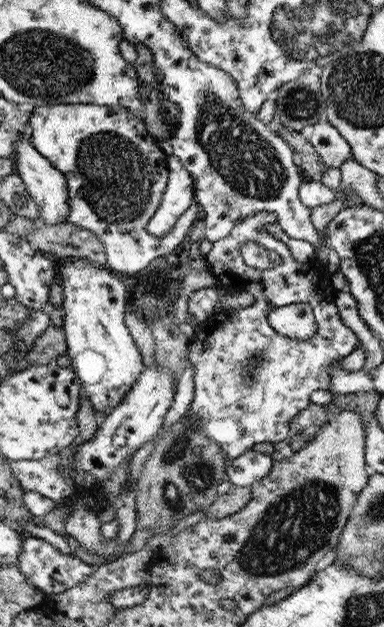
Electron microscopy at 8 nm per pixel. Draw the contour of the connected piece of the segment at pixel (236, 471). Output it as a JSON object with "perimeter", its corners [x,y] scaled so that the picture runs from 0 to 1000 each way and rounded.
{"perimeter":[[[651,718],[594,742],[583,766],[599,767],[607,774],[651,777],[706,756],[708,745],[706,726]]]}

